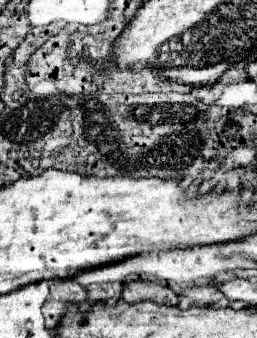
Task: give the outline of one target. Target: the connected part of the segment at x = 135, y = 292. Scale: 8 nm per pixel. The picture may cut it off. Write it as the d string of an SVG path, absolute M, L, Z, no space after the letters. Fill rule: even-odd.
M142 280L126 284L124 292L122 292L122 298L128 304L142 302L142 300L152 300L152 302L158 302L158 304L178 306L178 296L170 288L154 284L154 282L142 282Z

